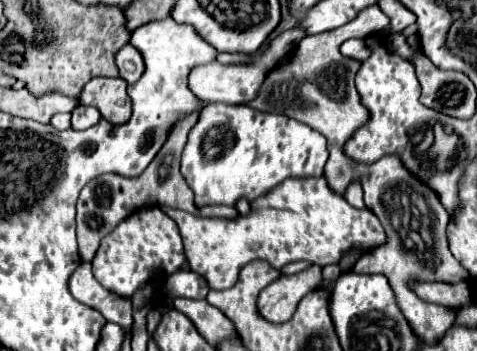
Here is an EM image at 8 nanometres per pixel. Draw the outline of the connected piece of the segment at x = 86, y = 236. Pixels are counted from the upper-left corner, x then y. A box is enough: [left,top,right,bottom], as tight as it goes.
[76,111,238,261]

